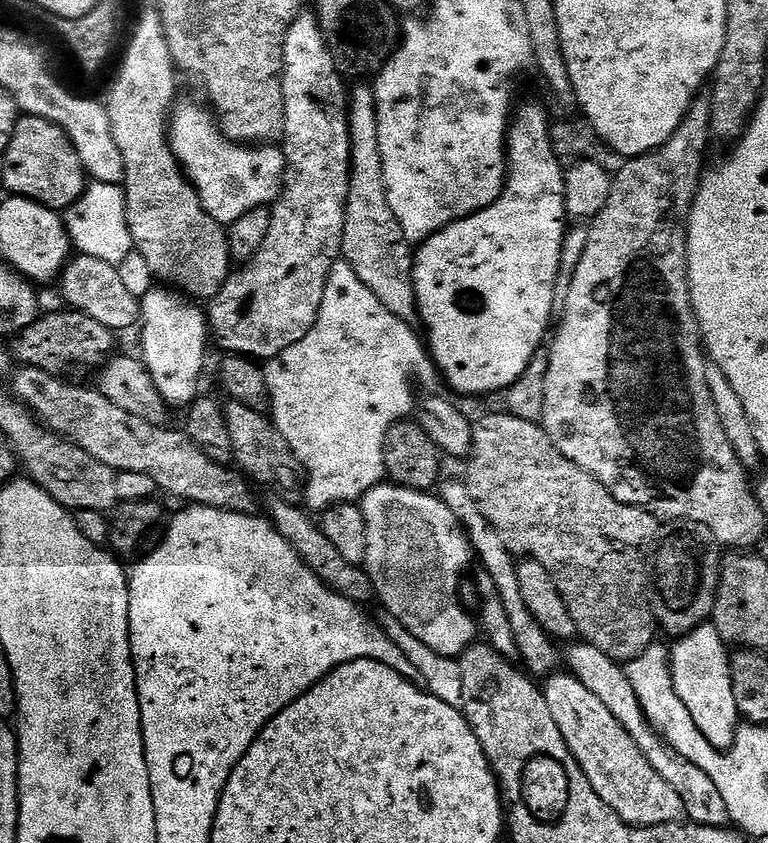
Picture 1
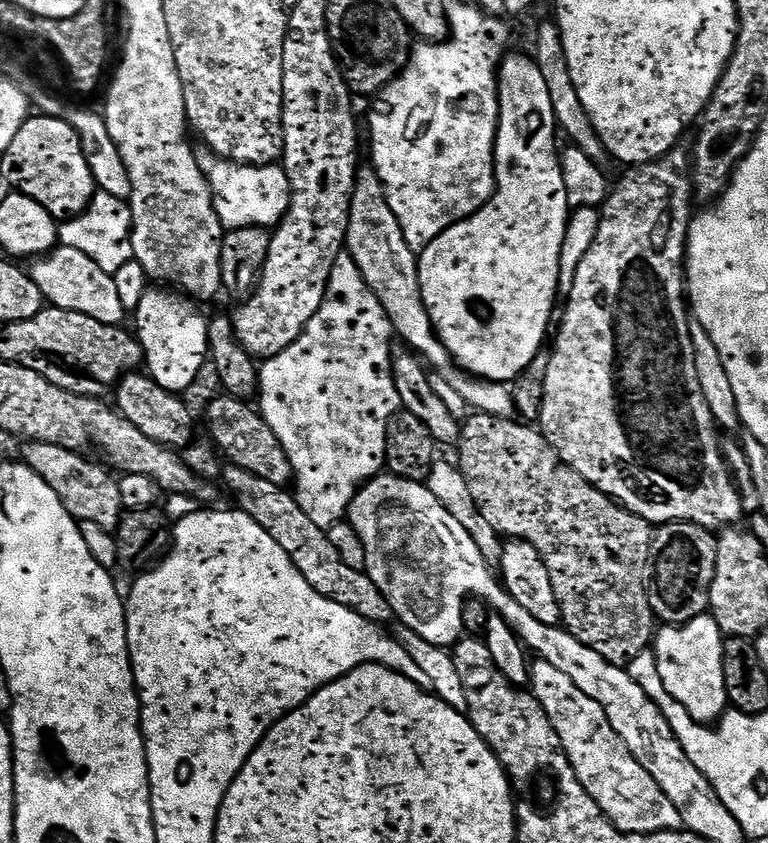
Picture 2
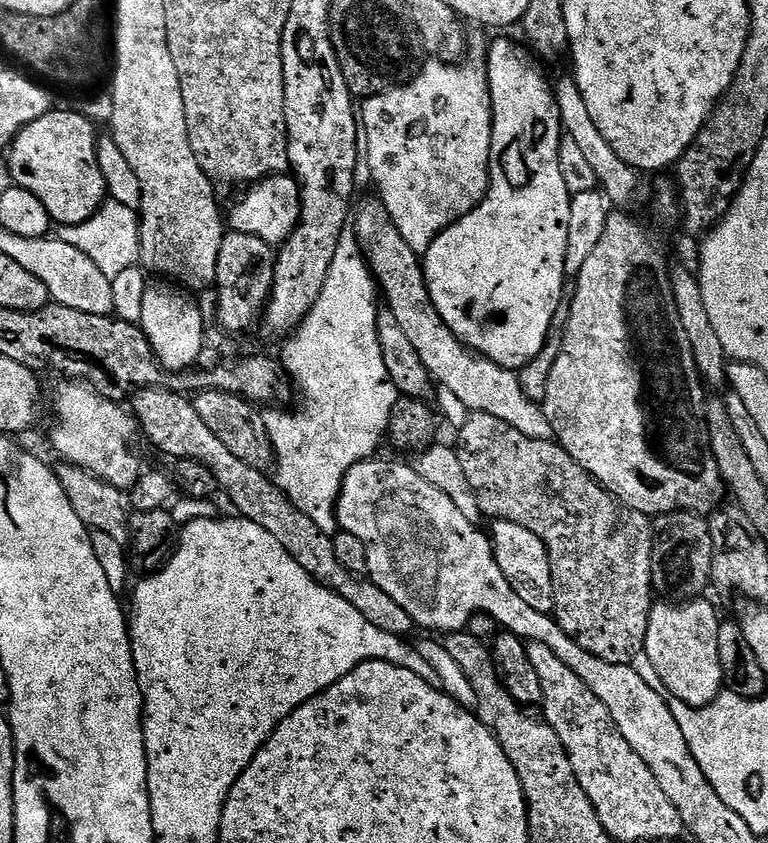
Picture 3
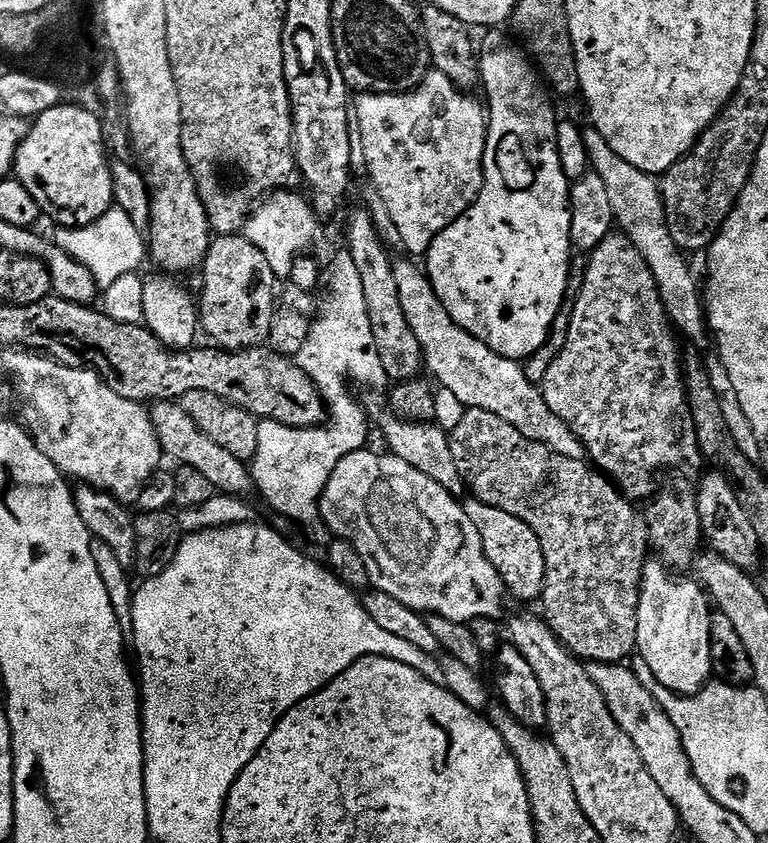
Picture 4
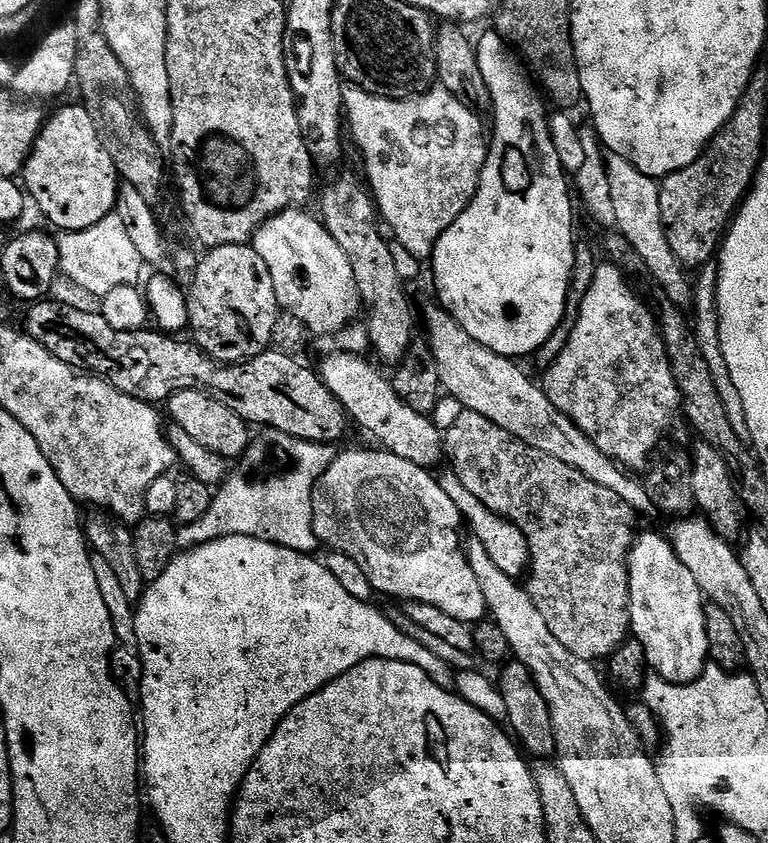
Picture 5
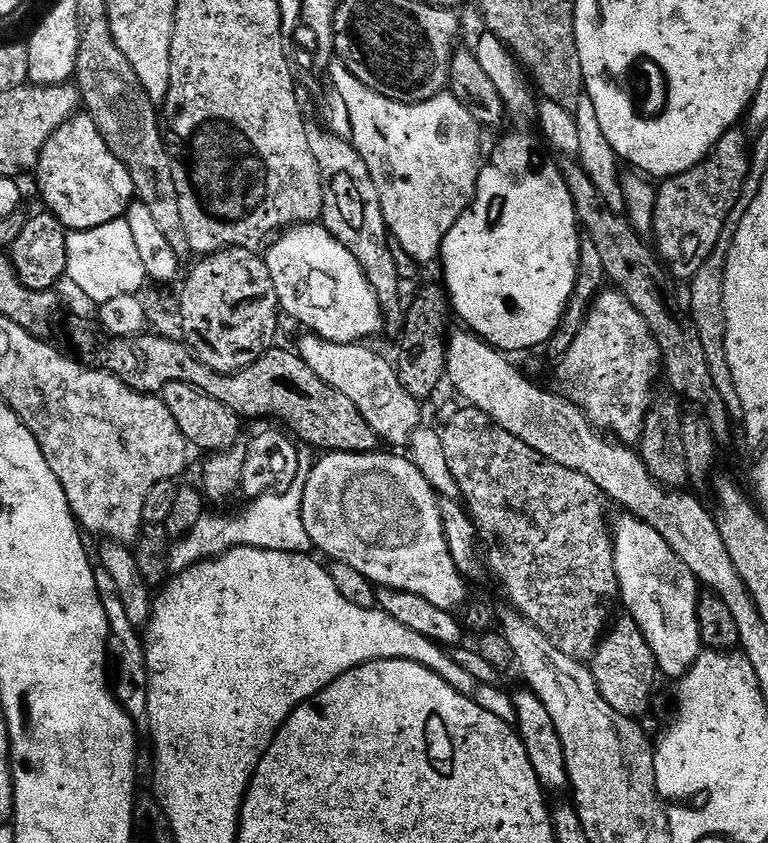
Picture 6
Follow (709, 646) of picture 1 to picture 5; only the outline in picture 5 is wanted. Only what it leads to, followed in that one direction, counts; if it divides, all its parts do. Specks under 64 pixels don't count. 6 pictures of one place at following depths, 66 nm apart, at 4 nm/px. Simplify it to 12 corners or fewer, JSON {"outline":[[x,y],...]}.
{"outline":[[671,539],[628,551],[630,632],[689,684],[708,659],[705,598]]}

